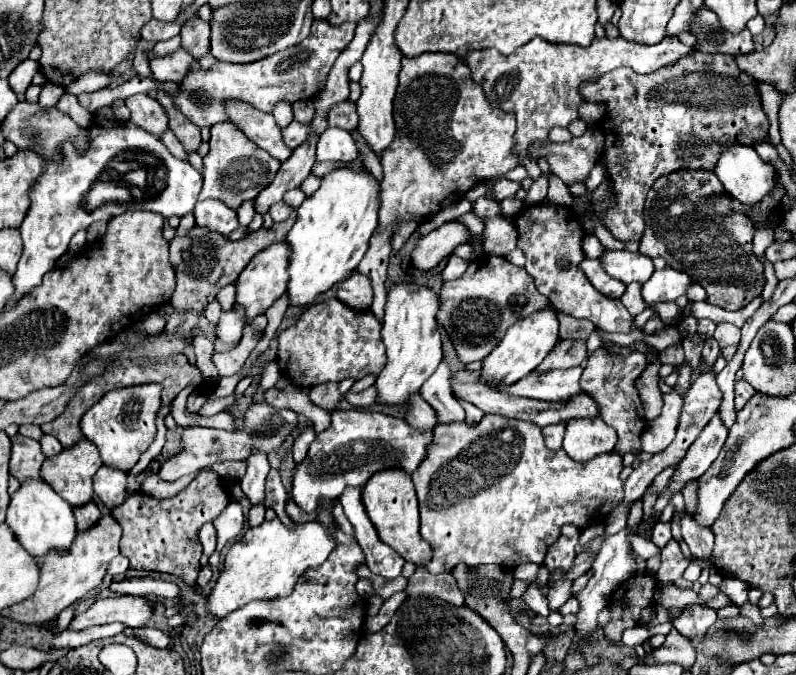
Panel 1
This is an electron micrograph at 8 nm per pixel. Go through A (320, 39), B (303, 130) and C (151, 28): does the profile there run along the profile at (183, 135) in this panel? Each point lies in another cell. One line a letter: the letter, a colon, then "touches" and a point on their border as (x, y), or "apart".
A: touches (182, 113)
B: apart
C: apart

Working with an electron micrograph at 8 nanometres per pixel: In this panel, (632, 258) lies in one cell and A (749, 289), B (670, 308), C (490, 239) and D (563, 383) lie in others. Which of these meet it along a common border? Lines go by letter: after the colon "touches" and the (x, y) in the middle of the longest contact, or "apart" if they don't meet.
A: touches (645, 255)
B: apart
C: apart
D: apart

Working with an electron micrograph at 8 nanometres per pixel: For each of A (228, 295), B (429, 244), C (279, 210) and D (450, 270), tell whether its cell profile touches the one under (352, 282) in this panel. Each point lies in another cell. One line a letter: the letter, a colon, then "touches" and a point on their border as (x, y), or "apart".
A: apart
B: apart
C: apart
D: apart

